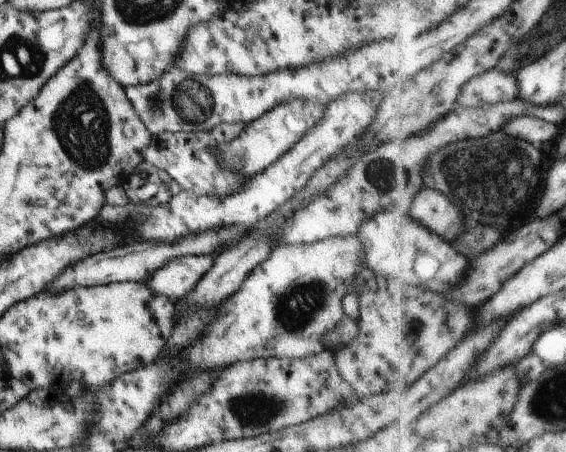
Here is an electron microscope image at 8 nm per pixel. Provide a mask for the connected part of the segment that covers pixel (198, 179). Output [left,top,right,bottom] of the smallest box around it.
[142,124,247,197]

